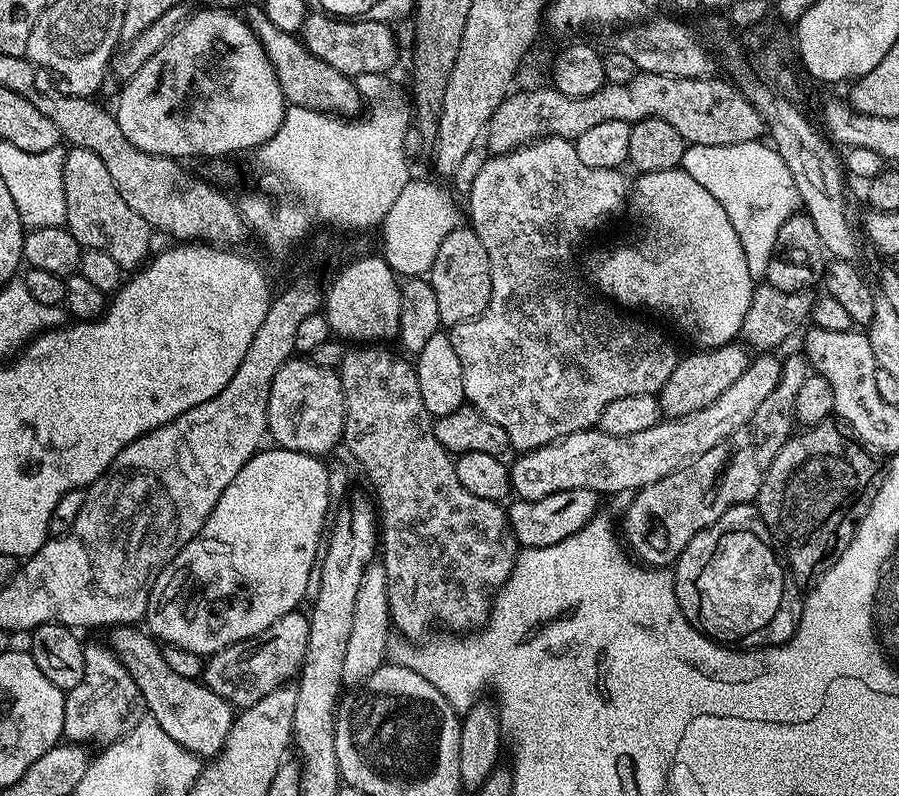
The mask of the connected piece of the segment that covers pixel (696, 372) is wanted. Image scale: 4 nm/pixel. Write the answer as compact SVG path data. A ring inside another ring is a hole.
M736 342L723 344L721 348L700 350L694 354L696 355L688 356L685 360L684 357L677 359L674 374L670 374L670 378L666 378L666 382L660 387L658 408L665 417L689 416L702 410L702 406L710 406L710 402L718 398L718 394L738 382L738 377L742 375L742 370L746 370L750 359L749 353Z

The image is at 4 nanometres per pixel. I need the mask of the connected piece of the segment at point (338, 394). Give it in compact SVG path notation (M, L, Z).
M293 358L285 362L278 374L274 374L270 386L267 431L279 447L327 457L327 452L343 441L345 422L344 391L337 369L323 368L308 358Z

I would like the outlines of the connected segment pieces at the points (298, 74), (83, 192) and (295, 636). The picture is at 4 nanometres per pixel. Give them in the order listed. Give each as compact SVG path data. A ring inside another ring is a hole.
M259 3L252 4L246 11L246 18L252 25L264 45L272 65L276 68L276 77L282 86L285 101L293 108L309 108L314 112L331 114L336 118L352 118L360 108L362 93L356 87L353 77L342 74L330 66L330 62L324 62L304 45L299 35L283 32L270 22L270 18L264 13Z
M67 149L64 158L64 189L66 202L62 205L63 223L80 245L88 250L103 250L110 254L110 258L114 258L122 270L139 269L139 264L149 259L148 247L154 237L153 228L148 225L146 218L142 218L142 214L126 206L122 194L118 194L118 186L114 186L105 164L98 154L94 154L94 150Z
M297 610L282 614L278 622L266 626L266 630L256 636L212 653L204 666L203 683L211 692L243 710L266 698L266 694L295 681L308 659L308 616L302 613Z

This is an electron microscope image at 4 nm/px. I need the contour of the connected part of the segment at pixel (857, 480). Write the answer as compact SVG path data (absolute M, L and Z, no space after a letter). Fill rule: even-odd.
M832 422L813 424L801 432L804 432L801 436L793 435L786 440L770 462L762 478L762 486L758 490L754 506L760 511L762 522L768 528L771 543L778 549L790 573L791 583L801 584L804 590L808 590L854 543L856 529L863 521L866 510L870 510L870 502L880 488L882 468L881 465L880 468L876 465L877 457L867 447L861 446L851 435L843 436Z

